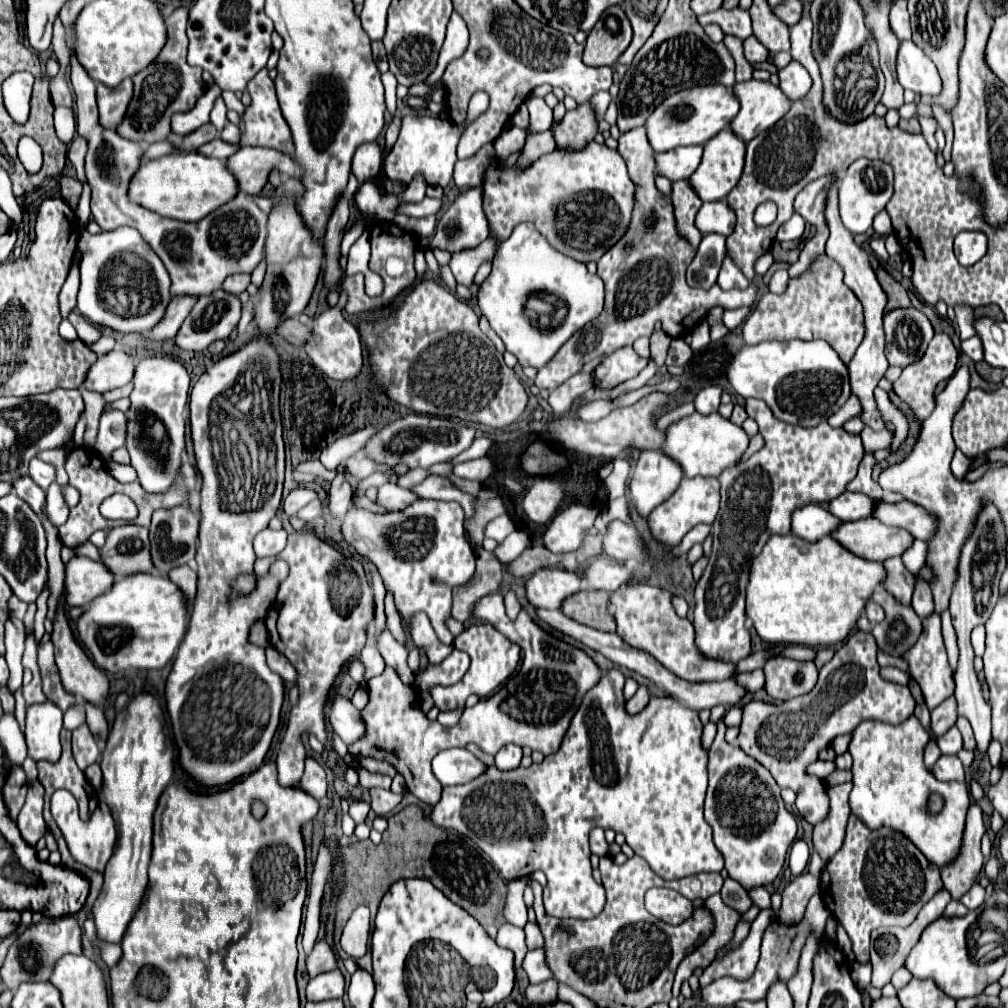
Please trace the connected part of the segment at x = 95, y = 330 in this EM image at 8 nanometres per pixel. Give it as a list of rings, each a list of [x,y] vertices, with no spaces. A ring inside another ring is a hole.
[[[71,311],[67,319],[69,319],[69,321],[71,321],[71,325],[77,329],[77,335],[79,335],[79,339],[81,339],[83,343],[91,345],[91,343],[95,343],[95,341],[101,337],[101,329],[99,329],[99,327],[95,327],[93,323],[87,323],[87,321],[85,321],[85,317],[81,317],[79,313]]]

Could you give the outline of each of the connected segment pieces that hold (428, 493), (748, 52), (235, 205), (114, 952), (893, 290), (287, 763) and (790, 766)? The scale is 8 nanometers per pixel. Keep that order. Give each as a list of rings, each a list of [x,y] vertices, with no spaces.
[[[429,475],[423,483],[411,487],[419,499],[441,499],[441,501],[457,501],[465,509],[465,515],[469,517],[473,513],[473,497],[459,491],[455,485],[451,485],[447,479],[439,475]]]
[[[751,35],[751,37],[747,37],[747,41],[743,41],[743,55],[749,63],[761,63],[767,59],[769,51]]]
[[[71,53],[71,83],[77,97],[79,135],[87,139],[85,175],[91,187],[91,215],[99,223],[99,227],[103,231],[111,231],[121,225],[135,227],[141,233],[141,237],[153,247],[159,259],[163,259],[163,265],[171,277],[173,297],[209,295],[221,287],[227,275],[251,273],[263,259],[263,243],[267,235],[267,215],[255,205],[253,197],[239,191],[239,195],[235,195],[229,203],[225,203],[225,207],[217,207],[217,211],[201,219],[201,223],[183,223],[175,219],[165,219],[149,209],[139,207],[137,203],[131,203],[127,197],[127,185],[131,175],[141,165],[143,147],[141,143],[121,139],[117,131],[99,125],[95,83],[77,63],[73,53]]]
[[[111,943],[99,947],[99,951],[101,951],[101,959],[107,963],[109,969],[111,969],[111,967],[121,959],[121,955],[123,955],[121,947],[119,947],[119,945],[111,945]]]
[[[874,253],[869,255],[869,261],[872,268],[875,269],[875,273],[877,273],[877,279],[879,279],[883,291],[887,293],[887,307],[885,307],[885,313],[889,313],[889,311],[893,311],[893,309],[899,309],[899,307],[909,307],[911,301],[909,301],[907,291],[903,289],[903,285],[901,285],[899,281],[895,281],[895,279],[881,267]]]
[[[291,531],[289,533],[289,541],[285,551],[281,551],[277,557],[273,559],[257,559],[255,561],[255,573],[259,575],[267,575],[269,567],[275,559],[283,559],[289,565],[289,575],[285,581],[281,581],[279,585],[279,593],[275,599],[273,609],[267,613],[265,625],[269,631],[269,639],[271,645],[283,653],[291,665],[297,669],[297,687],[299,687],[299,701],[297,705],[291,709],[289,713],[289,723],[287,723],[287,731],[285,737],[279,745],[279,753],[277,753],[277,771],[279,771],[279,783],[283,787],[291,787],[297,781],[300,781],[303,775],[304,765],[304,745],[301,743],[301,735],[303,733],[311,733],[321,739],[325,745],[329,743],[329,733],[325,727],[325,705],[327,705],[327,695],[333,689],[333,683],[337,679],[337,675],[341,673],[341,667],[357,657],[357,653],[363,649],[365,645],[365,627],[369,625],[369,621],[373,619],[373,609],[371,609],[371,585],[369,579],[365,575],[363,563],[357,559],[347,559],[343,557],[339,551],[335,551],[331,545],[327,545],[325,541],[321,541],[313,531]]]
[[[857,631],[845,639],[835,657],[819,669],[819,683],[809,695],[801,695],[779,705],[763,701],[745,703],[735,745],[741,747],[749,757],[757,759],[757,763],[761,763],[765,769],[769,769],[781,789],[793,789],[797,793],[795,807],[805,821],[817,825],[829,813],[829,797],[825,783],[805,773],[807,765],[817,761],[817,753],[837,735],[851,733],[861,721],[871,719],[897,725],[913,715],[913,709],[915,699],[911,697],[909,687],[895,685],[879,677],[877,643],[873,635]]]

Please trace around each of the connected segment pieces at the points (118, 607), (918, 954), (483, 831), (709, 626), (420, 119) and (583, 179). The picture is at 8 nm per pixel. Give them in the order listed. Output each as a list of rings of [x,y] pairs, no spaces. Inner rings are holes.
[[[133,573],[127,579],[115,581],[109,591],[91,601],[77,619],[77,635],[93,655],[99,669],[109,673],[117,673],[127,667],[161,669],[173,659],[185,635],[187,619],[187,601],[169,577]]]
[[[984,906],[975,909],[975,911],[969,911],[965,917],[941,917],[941,919],[935,919],[929,927],[925,927],[925,931],[921,933],[921,939],[911,949],[911,953],[907,955],[903,967],[915,979],[933,979],[937,983],[937,987],[941,987],[941,991],[945,991],[945,995],[949,995],[953,999],[981,995],[981,991],[989,983],[995,983],[1003,975],[1005,963],[1007,963],[1007,961],[1003,961],[1005,957],[1001,957],[1001,959],[995,959],[991,963],[977,965],[969,957],[965,935],[969,931],[969,927],[979,919],[979,915],[983,913],[983,910]]]
[[[609,669],[605,675],[601,675],[599,683],[595,687],[591,687],[587,693],[585,693],[585,699],[581,701],[581,707],[577,709],[577,713],[573,715],[571,719],[571,725],[563,737],[563,743],[559,747],[557,753],[545,757],[543,763],[533,763],[531,767],[517,767],[513,771],[499,771],[495,765],[491,765],[487,769],[487,773],[483,773],[481,777],[473,779],[471,783],[465,783],[465,785],[455,785],[455,787],[445,787],[443,789],[443,795],[441,795],[441,801],[431,809],[429,813],[429,819],[437,825],[437,827],[443,827],[443,829],[453,829],[465,837],[469,837],[493,863],[493,867],[499,871],[499,875],[505,879],[505,881],[511,881],[511,879],[519,879],[523,875],[529,875],[537,869],[541,869],[545,875],[547,875],[547,885],[545,885],[545,891],[543,891],[543,905],[545,905],[545,911],[553,917],[577,917],[577,919],[591,919],[591,917],[597,917],[603,907],[605,907],[605,889],[603,885],[595,883],[593,878],[592,866],[590,861],[591,851],[589,847],[589,831],[593,827],[603,827],[603,829],[615,829],[617,833],[623,833],[627,837],[627,845],[641,857],[645,857],[645,861],[651,865],[651,869],[663,877],[665,881],[671,881],[671,879],[681,879],[681,877],[687,877],[687,875],[697,875],[697,873],[719,873],[723,869],[723,859],[721,859],[721,853],[717,851],[717,847],[713,845],[713,839],[711,839],[711,831],[709,831],[709,825],[707,821],[703,819],[703,799],[705,799],[705,789],[707,789],[707,751],[701,747],[701,721],[699,721],[699,715],[697,711],[691,711],[687,707],[683,707],[676,699],[671,696],[662,698],[651,697],[649,705],[635,717],[627,715],[625,711],[625,699],[623,699],[623,685],[625,685],[626,677],[617,669]]]
[[[747,399],[745,401],[747,415],[757,421],[759,433],[765,439],[765,445],[761,451],[757,451],[751,459],[745,463],[739,463],[735,467],[727,467],[723,475],[719,477],[721,483],[721,509],[713,523],[713,551],[709,557],[709,565],[703,571],[701,579],[695,587],[695,643],[701,655],[737,663],[739,659],[747,657],[751,653],[751,637],[745,629],[745,587],[749,577],[749,567],[753,561],[753,555],[759,555],[771,533],[789,533],[791,531],[791,513],[797,507],[805,507],[809,503],[829,503],[829,499],[835,499],[845,491],[845,485],[857,475],[857,467],[865,455],[863,443],[859,435],[851,435],[843,429],[833,429],[827,421],[819,423],[817,427],[793,427],[787,423],[781,423],[767,403],[761,403],[759,399]]]
[[[407,115],[403,117],[403,125],[393,149],[387,153],[383,161],[383,173],[387,179],[409,183],[413,177],[423,175],[429,185],[447,187],[453,179],[453,165],[457,161],[455,149],[461,137],[461,127],[453,125],[447,119],[427,117],[427,115]]]
[[[591,141],[583,149],[555,149],[523,169],[515,165],[501,167],[497,161],[493,161],[483,175],[483,211],[491,227],[489,231],[497,241],[505,241],[517,223],[529,221],[541,231],[541,235],[545,235],[553,249],[581,263],[589,263],[599,261],[601,255],[625,235],[633,209],[633,191],[635,185],[627,175],[621,155],[607,145]]]

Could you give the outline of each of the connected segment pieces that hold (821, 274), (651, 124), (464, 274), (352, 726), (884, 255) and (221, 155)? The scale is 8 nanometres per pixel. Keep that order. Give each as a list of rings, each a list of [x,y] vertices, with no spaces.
[[[829,255],[815,257],[803,275],[789,279],[785,293],[765,293],[763,297],[759,297],[743,323],[743,341],[747,345],[755,345],[757,341],[825,339],[837,351],[845,365],[849,365],[849,361],[853,359],[863,337],[865,323],[861,301],[843,283],[843,271],[833,259],[829,259]]]
[[[703,85],[693,89],[677,91],[675,95],[669,95],[661,105],[657,105],[647,123],[647,139],[655,153],[671,151],[679,145],[703,145],[707,143],[717,131],[725,129],[729,121],[737,115],[739,101],[733,97],[731,89],[723,85]]]
[[[489,237],[479,247],[475,247],[475,249],[467,249],[467,251],[461,251],[461,253],[453,253],[451,255],[451,261],[449,261],[449,267],[451,267],[457,283],[469,287],[473,283],[473,275],[477,273],[479,265],[483,261],[491,261],[493,259],[497,245],[499,243]]]
[[[333,693],[329,697],[329,709],[327,709],[327,721],[335,733],[341,735],[341,739],[349,745],[363,737],[365,727],[359,715],[359,709],[351,705],[351,701],[345,695]]]
[[[883,237],[872,238],[870,241],[870,247],[877,257],[885,262],[889,258],[889,254],[885,248],[885,239]]]
[[[219,137],[209,141],[209,143],[205,143],[205,145],[201,145],[197,149],[197,153],[207,155],[207,157],[215,157],[215,159],[221,159],[221,161],[227,161],[227,157],[233,155],[233,151],[237,151],[237,145],[229,145],[225,141],[221,141]]]

